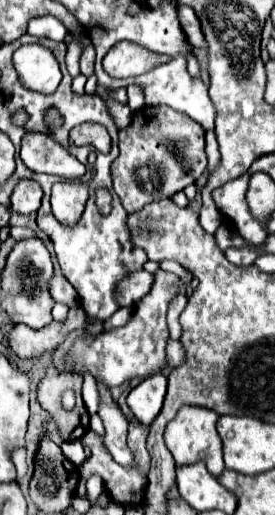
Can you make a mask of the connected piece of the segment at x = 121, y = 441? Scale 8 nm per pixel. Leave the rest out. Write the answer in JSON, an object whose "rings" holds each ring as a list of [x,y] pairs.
{"rings":[[[98,384],[98,390],[100,390],[100,396],[102,396],[102,404],[100,404],[98,414],[100,414],[100,418],[104,422],[104,428],[106,428],[104,444],[118,464],[130,468],[132,460],[134,460],[134,454],[126,444],[126,430],[128,430],[126,416],[122,414],[118,404],[112,400],[110,390],[106,390],[106,386]]]}

